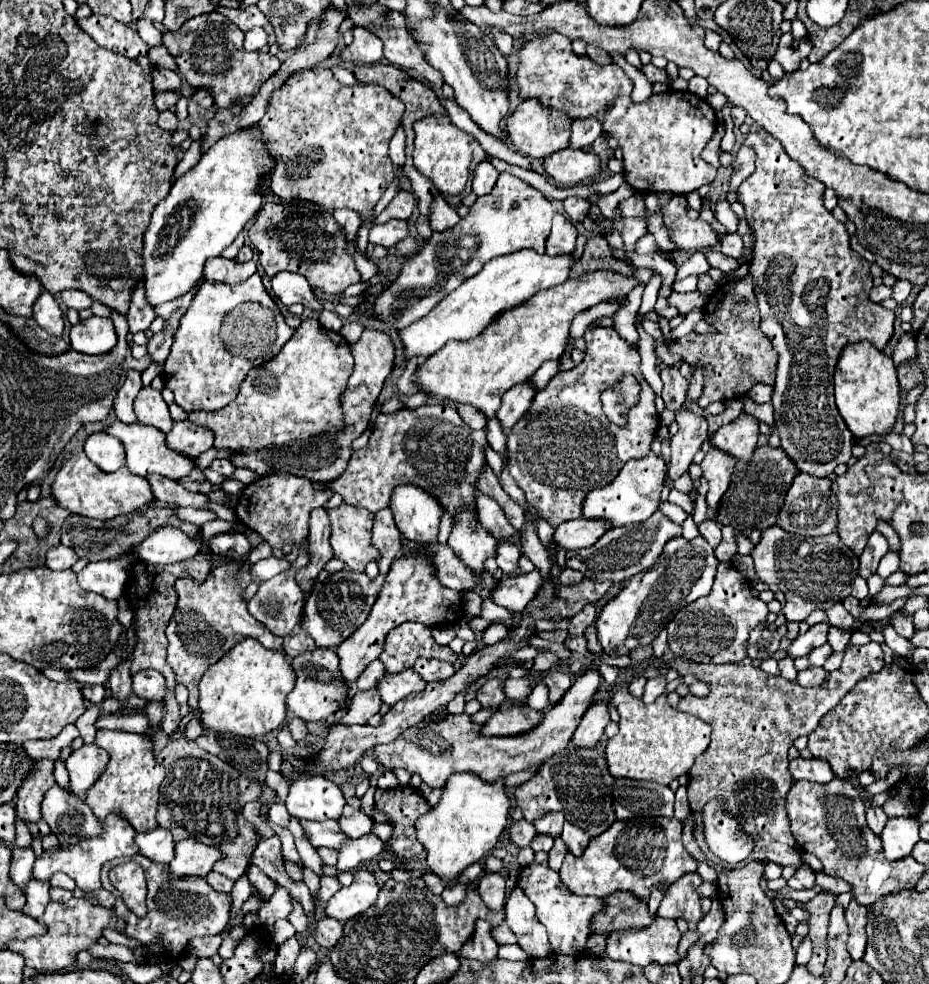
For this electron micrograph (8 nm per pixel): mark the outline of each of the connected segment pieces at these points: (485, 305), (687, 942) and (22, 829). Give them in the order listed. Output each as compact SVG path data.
M530 248L514 252L512 256L500 256L496 260L490 260L476 276L468 278L462 286L458 286L442 302L438 302L422 320L416 320L408 328L400 330L400 338L406 346L406 360L410 360L412 356L426 358L438 348L442 348L448 340L468 340L478 336L500 312L522 304L538 290L552 288L568 280L572 266L572 254L548 256L532 252Z
M688 930L688 932L682 936L680 944L678 944L678 954L680 954L680 956L686 956L686 950L688 950L692 944L696 944L698 938L700 938L700 934L698 934L696 930Z
M16 822L16 846L30 846L32 844L32 836L28 832L28 826L24 826L22 822Z

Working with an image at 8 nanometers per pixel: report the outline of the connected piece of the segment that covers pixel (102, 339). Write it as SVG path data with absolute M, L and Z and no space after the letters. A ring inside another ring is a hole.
M92 316L70 330L70 344L82 354L106 354L116 346L116 332L110 318Z

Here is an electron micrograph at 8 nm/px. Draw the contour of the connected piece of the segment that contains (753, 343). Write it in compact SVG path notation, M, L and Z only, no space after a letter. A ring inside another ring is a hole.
M748 274L746 278L740 280L728 280L722 284L706 302L704 306L704 320L714 324L720 332L716 338L706 338L690 332L674 341L671 346L662 343L656 347L656 355L667 365L673 365L683 359L686 362L702 362L704 366L704 392L698 400L700 408L706 408L708 404L720 400L720 402L730 402L734 398L744 396L754 384L764 382L764 384L774 384L774 372L776 372L776 362L778 356L770 344L770 340L760 332L760 312L758 312L758 302L754 296L754 278ZM738 300L746 300L748 306L740 314L732 314L732 306Z

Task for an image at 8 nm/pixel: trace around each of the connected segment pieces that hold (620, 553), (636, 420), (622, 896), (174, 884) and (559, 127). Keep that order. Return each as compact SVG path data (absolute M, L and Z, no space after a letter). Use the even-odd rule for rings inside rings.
M656 510L648 520L640 524L612 528L596 544L566 552L566 566L582 572L590 580L608 580L614 586L624 586L634 574L650 568L658 560L664 544L680 534L682 534L682 526L670 522L660 510Z
M588 328L584 340L584 360L568 372L558 372L546 388L534 396L530 410L508 434L510 476L524 490L528 504L534 506L554 528L564 520L578 518L586 494L610 484L628 460L644 458L650 452L650 444L660 426L654 406L654 390L640 372L638 350L614 328ZM624 374L638 378L641 392L636 408L628 413L628 424L618 428L604 416L600 396L604 390L616 386Z
M614 892L604 898L606 910L594 916L592 932L614 932L626 928L646 928L656 916L648 912L648 904L640 904L632 892Z
M136 854L136 856L132 856L132 860L142 864L142 868L146 872L146 882L148 882L146 904L148 904L148 912L146 912L144 918L134 916L124 906L124 902L118 896L118 892L110 884L108 873L116 865L117 859L105 863L100 872L102 886L116 896L116 904L112 908L112 914L126 922L124 932L126 932L128 938L138 940L142 946L150 946L150 944L160 940L166 958L180 960L182 954L190 948L190 940L192 938L216 936L216 934L220 934L224 930L224 926L230 920L230 896L216 892L204 878L198 878L198 876L196 878L194 876L184 876L184 878L176 880L176 878L170 876L166 866L156 864L156 862L148 860L146 856Z
M526 100L510 116L506 116L508 140L518 148L518 152L522 152L530 158L536 158L536 160L544 160L552 152L558 152L558 150L568 146L570 124L572 124L572 120L566 112L542 108L538 100Z

